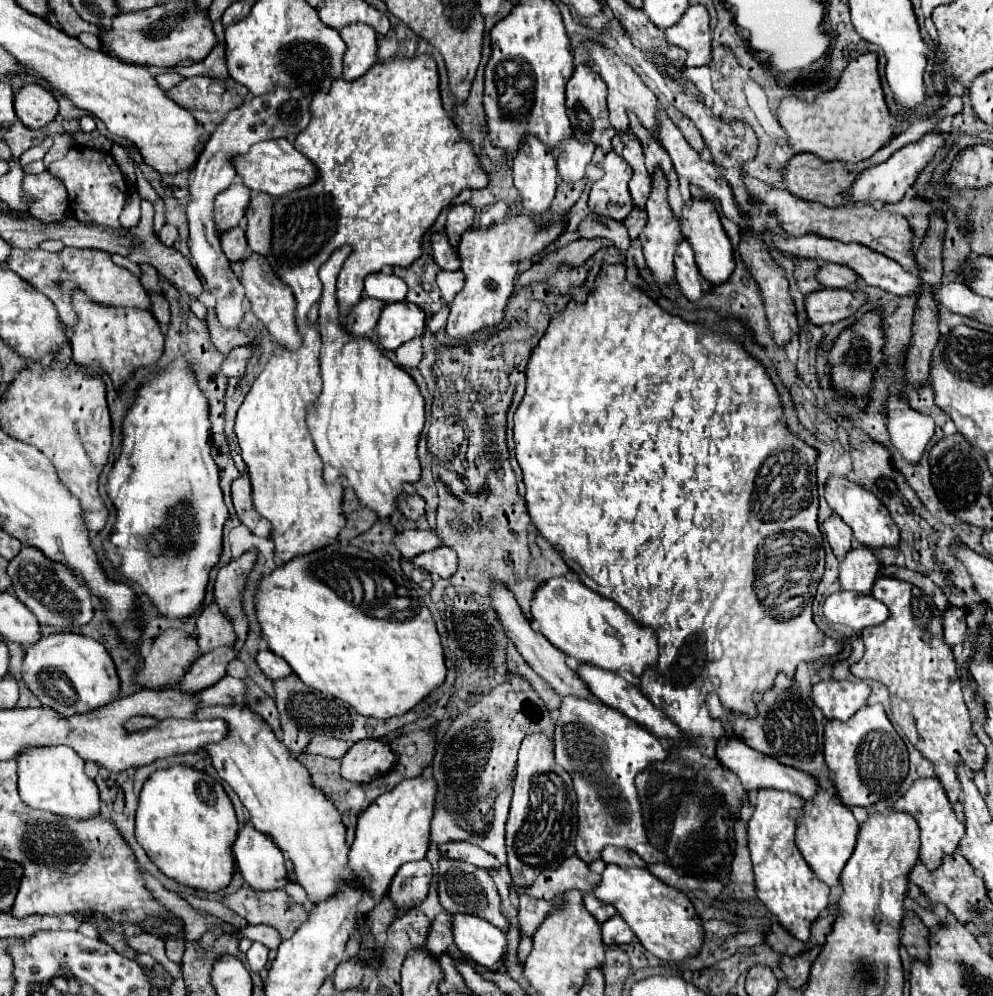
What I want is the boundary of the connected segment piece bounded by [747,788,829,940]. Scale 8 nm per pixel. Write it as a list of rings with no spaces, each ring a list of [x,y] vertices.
[[[761,788],[755,796],[755,812],[747,824],[757,896],[771,910],[777,922],[799,940],[809,938],[811,922],[829,904],[829,886],[815,878],[807,862],[803,860],[799,848],[795,846],[795,830],[799,822],[789,816],[789,812],[803,812],[803,804],[805,802],[801,800],[801,796],[795,796],[791,792]]]

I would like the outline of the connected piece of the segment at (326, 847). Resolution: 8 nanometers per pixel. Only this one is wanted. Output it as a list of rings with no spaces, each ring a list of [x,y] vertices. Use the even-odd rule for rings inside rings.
[[[203,706],[197,718],[227,720],[231,734],[221,742],[207,746],[219,778],[237,792],[251,814],[253,826],[267,832],[295,864],[295,880],[307,892],[307,900],[317,904],[319,900],[331,898],[339,878],[351,876],[347,870],[349,848],[345,844],[345,826],[335,806],[311,786],[311,778],[303,764],[289,754],[271,728],[245,706]]]

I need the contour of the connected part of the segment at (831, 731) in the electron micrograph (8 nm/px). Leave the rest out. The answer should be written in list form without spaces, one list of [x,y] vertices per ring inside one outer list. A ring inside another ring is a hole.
[[[873,704],[861,708],[847,722],[829,720],[825,724],[825,766],[835,794],[845,806],[873,806],[899,790],[909,770],[909,758],[883,706]]]

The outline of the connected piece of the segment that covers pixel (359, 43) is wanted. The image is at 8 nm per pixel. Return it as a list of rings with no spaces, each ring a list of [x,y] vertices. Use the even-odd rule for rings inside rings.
[[[349,24],[341,32],[347,52],[343,56],[343,78],[355,80],[377,64],[377,34],[367,24]]]

